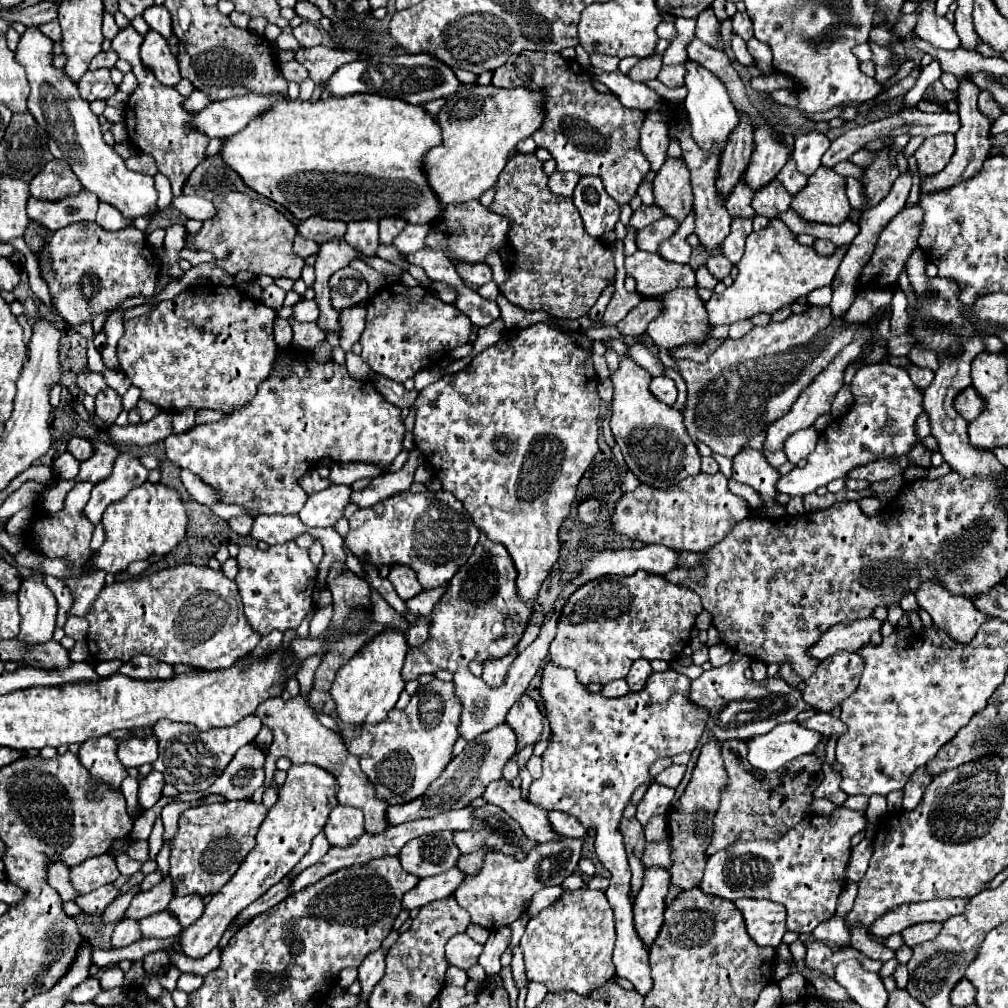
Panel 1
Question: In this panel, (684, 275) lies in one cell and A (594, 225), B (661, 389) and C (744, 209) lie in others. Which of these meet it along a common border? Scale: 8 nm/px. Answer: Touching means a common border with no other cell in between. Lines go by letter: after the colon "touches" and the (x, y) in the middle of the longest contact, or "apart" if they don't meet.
A: apart
B: apart
C: apart

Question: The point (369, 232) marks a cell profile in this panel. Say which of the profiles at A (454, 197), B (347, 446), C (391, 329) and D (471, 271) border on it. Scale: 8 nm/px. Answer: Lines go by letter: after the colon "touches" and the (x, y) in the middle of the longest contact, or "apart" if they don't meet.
A: apart
B: apart
C: apart
D: apart

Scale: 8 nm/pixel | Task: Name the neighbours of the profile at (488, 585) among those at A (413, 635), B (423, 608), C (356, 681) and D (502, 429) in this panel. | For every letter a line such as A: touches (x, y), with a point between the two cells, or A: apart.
A: touches (425, 640)
B: touches (438, 601)
C: touches (403, 664)
D: touches (512, 564)

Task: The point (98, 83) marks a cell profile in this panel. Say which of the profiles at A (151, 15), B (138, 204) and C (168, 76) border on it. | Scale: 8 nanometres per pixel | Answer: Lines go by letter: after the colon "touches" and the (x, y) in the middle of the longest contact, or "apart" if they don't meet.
A: apart
B: touches (80, 95)
C: apart

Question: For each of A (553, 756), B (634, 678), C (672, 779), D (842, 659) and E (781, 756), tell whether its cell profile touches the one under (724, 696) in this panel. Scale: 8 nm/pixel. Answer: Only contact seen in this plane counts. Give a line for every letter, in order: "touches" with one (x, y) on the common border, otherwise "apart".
A: touches (698, 705)
B: apart
C: apart
D: touches (804, 699)
E: touches (770, 730)

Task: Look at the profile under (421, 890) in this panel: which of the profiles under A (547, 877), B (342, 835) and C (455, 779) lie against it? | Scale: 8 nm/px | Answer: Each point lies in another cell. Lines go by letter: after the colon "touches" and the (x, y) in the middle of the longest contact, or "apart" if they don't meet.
A: touches (458, 886)
B: apart
C: apart

